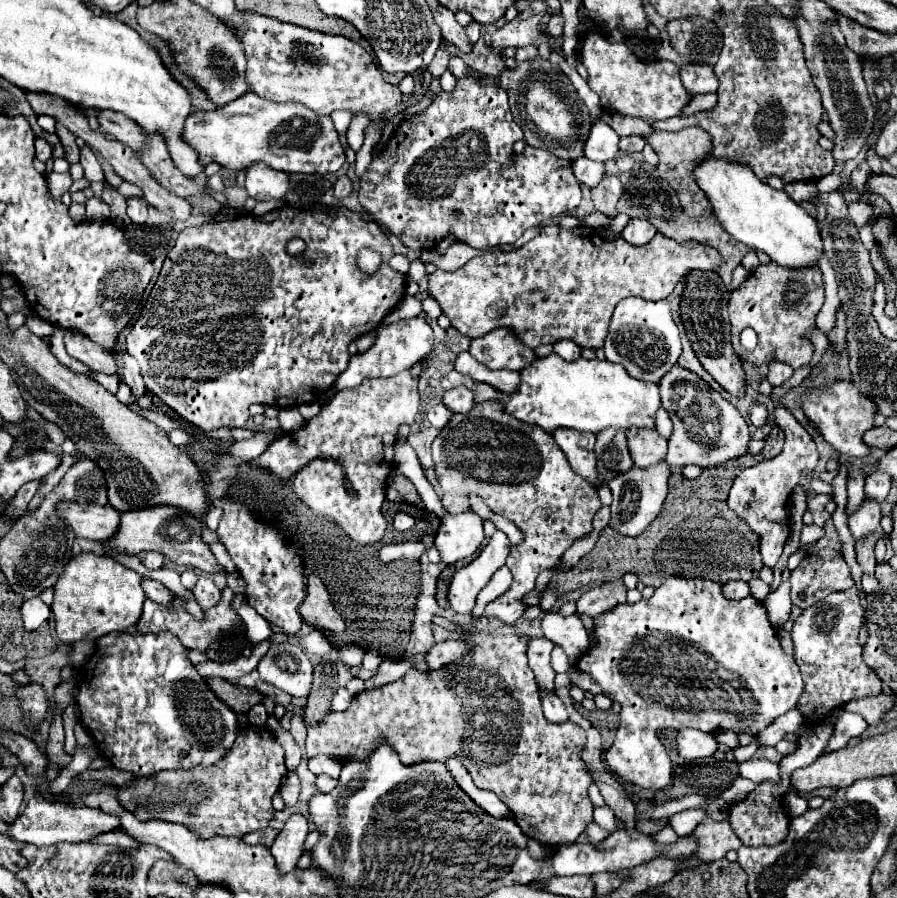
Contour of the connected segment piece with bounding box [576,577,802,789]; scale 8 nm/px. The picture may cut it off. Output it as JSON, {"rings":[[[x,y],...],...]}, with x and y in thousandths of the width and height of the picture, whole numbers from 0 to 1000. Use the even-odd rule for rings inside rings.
{"rings":[[[751,643],[751,645],[745,645],[740,647],[725,667],[713,667],[711,671],[707,674],[689,674],[671,685],[667,685],[662,689],[662,696],[664,696],[664,718],[660,718],[644,736],[644,745],[653,747],[656,752],[662,754],[662,758],[676,769],[678,778],[682,783],[691,783],[691,810],[687,814],[687,821],[685,821],[685,827],[682,832],[678,834],[678,839],[673,841],[673,847],[676,847],[676,854],[678,859],[682,859],[685,863],[689,863],[689,867],[693,872],[707,872],[707,874],[713,874],[713,876],[720,876],[720,879],[738,879],[742,874],[747,874],[747,867],[749,867],[749,850],[747,850],[747,843],[745,843],[745,836],[742,832],[738,830],[736,821],[734,821],[734,814],[738,812],[780,812],[780,814],[787,814],[787,816],[798,816],[798,812],[814,812],[818,816],[836,816],[836,818],[843,818],[847,814],[852,814],[856,807],[861,807],[870,796],[883,792],[890,787],[890,778],[894,774],[894,752],[890,747],[890,741],[883,732],[878,732],[874,725],[872,725],[872,718],[867,714],[867,705],[865,700],[861,698],[861,694],[856,692],[856,685],[854,685],[854,678],[849,674],[849,669],[841,667],[838,663],[825,667],[825,669],[818,669],[818,667],[812,667],[807,665],[805,656],[803,656],[803,649],[798,647],[780,647],[780,645],[760,645],[760,643]],[[780,756],[787,756],[787,765],[780,761]]]}

